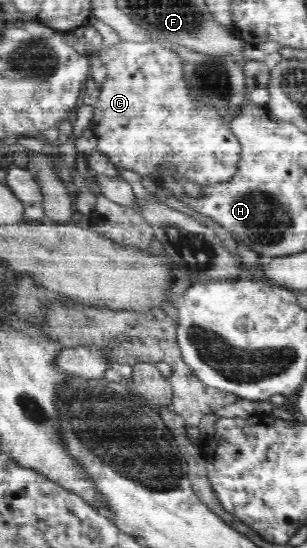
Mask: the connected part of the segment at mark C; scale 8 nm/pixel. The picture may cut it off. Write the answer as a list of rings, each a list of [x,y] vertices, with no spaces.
[[[118,41],[114,47],[91,51],[106,66],[108,77],[100,87],[98,101],[90,129],[97,139],[98,151],[108,156],[117,167],[130,169],[141,177],[156,176],[155,169],[165,169],[173,180],[171,169],[201,186],[230,181],[238,169],[241,145],[230,131],[229,118],[218,115],[218,110],[196,103],[190,96],[184,70],[177,53],[159,43],[130,43]]]

